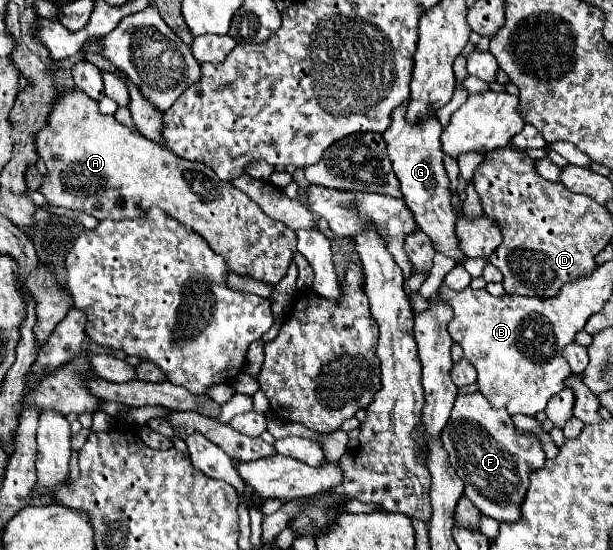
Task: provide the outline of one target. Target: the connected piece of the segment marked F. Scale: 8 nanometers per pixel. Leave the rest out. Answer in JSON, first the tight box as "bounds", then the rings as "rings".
{"bounds":[443,393,546,521],"rings":[[[467,393],[457,395],[455,407],[451,411],[451,417],[447,421],[447,429],[443,429],[443,443],[449,453],[449,461],[453,469],[459,473],[459,477],[465,483],[465,495],[475,503],[475,507],[497,521],[517,521],[519,519],[519,507],[525,499],[525,491],[529,487],[529,473],[535,469],[543,468],[546,459],[545,452],[541,449],[541,443],[533,435],[525,435],[529,441],[529,447],[521,447],[519,437],[523,437],[513,421],[511,415],[505,409],[495,409],[489,405],[489,401],[481,393]]]}

